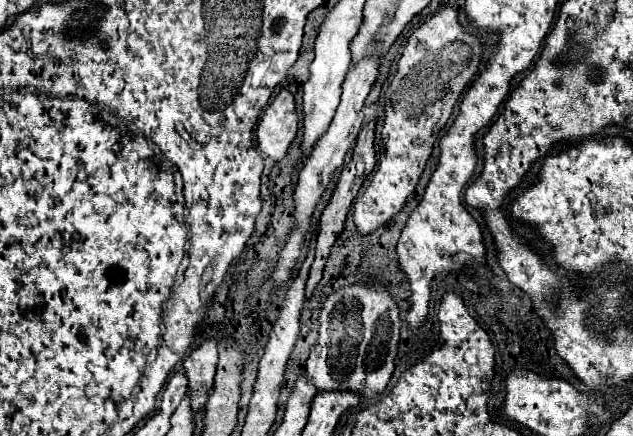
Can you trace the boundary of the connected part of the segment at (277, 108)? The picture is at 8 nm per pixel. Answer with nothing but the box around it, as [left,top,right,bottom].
[257,90,299,160]

